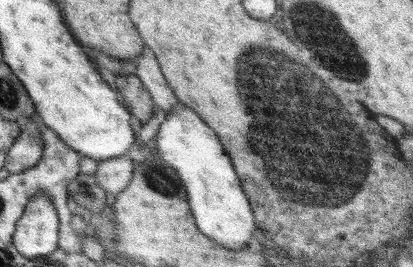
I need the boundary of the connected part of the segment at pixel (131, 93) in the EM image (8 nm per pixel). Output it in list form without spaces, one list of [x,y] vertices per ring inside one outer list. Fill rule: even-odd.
[[[117,74],[115,79],[116,89],[119,89],[119,95],[123,95],[123,99],[129,105],[131,115],[136,119],[141,119],[138,126],[142,126],[153,115],[153,107],[155,103],[147,91],[142,81],[135,74]]]

